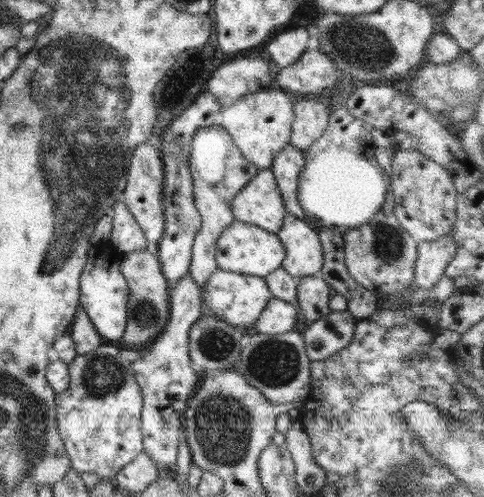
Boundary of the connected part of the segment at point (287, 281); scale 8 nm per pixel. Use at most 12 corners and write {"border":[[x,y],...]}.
{"border":[[282,267],[263,277],[273,298],[296,308],[299,328],[308,321],[298,307],[298,279]]}

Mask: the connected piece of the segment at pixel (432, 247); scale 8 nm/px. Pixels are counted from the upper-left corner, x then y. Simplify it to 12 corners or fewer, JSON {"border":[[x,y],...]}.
{"border":[[452,234],[419,242],[413,284],[435,286],[457,249]]}

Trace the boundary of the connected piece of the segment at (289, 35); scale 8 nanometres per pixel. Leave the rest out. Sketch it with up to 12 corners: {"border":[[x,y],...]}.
{"border":[[287,27],[266,46],[274,70],[306,50],[307,28]]}

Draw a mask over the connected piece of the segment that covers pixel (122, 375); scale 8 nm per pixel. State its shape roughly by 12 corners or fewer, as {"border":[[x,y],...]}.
{"border":[[104,341],[69,365],[71,468],[114,481],[143,451],[131,362]]}

